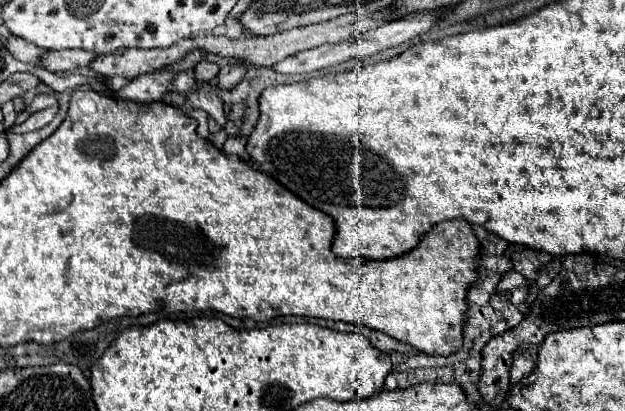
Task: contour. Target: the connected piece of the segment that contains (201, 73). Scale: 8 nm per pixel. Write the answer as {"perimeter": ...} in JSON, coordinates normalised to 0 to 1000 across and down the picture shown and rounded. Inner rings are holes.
{"perimeter":[[[326,146],[326,151],[314,156],[310,180],[314,180],[314,195],[317,195],[317,200],[336,200],[342,185],[349,185],[349,170],[352,170],[352,165],[349,165],[342,151]]]}

